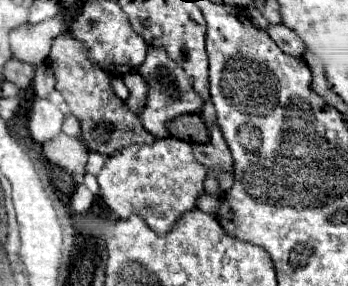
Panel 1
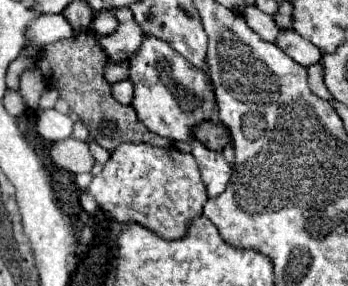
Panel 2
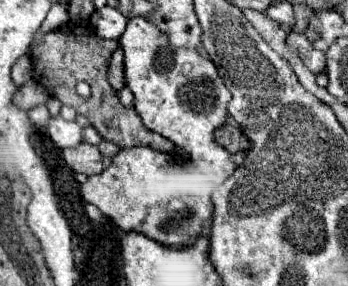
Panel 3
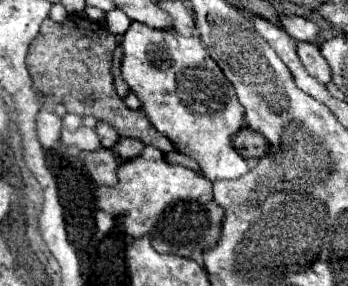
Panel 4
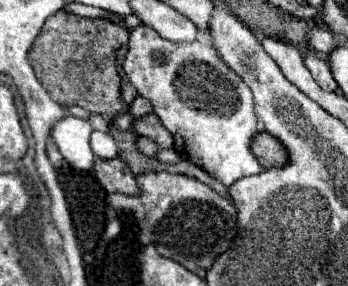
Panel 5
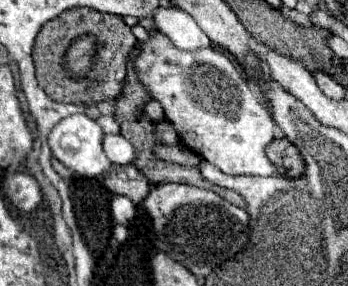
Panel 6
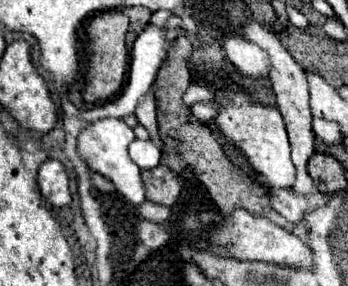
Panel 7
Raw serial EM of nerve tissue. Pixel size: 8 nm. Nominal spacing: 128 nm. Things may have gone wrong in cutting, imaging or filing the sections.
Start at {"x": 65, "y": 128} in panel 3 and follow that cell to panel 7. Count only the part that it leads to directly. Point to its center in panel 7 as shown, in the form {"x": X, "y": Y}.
{"x": 145, "y": 155}

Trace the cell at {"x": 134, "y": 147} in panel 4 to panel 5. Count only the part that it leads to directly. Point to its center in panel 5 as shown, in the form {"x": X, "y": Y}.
{"x": 150, "y": 149}

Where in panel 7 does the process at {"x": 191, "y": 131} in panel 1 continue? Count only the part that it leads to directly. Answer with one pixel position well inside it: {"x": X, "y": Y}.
{"x": 329, "y": 175}

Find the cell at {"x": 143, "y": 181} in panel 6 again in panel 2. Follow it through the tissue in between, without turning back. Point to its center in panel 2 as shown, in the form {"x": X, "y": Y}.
{"x": 74, "y": 156}

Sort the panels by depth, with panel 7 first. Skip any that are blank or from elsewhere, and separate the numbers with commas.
7, 6, 5, 4, 3, 2, 1

